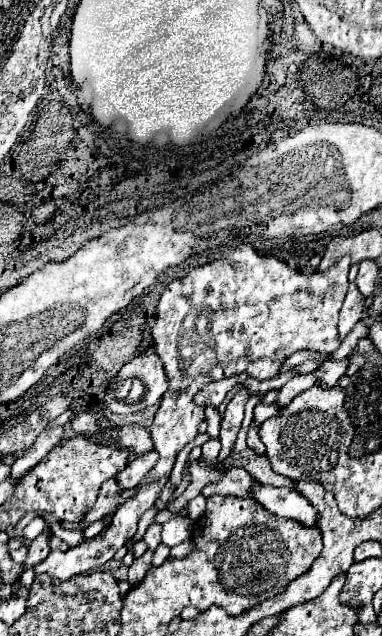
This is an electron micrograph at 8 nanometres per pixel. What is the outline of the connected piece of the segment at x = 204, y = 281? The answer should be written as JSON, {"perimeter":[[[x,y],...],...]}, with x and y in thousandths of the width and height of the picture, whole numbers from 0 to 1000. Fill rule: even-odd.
{"perimeter":[[[636,384],[605,399],[505,421],[490,434],[442,443],[411,478],[411,506],[395,519],[401,544],[411,528],[411,547],[442,550],[411,553],[442,601],[442,613],[427,619],[395,670],[416,726],[380,745],[353,777],[296,808],[296,821],[270,833],[270,846],[217,849],[175,868],[128,868],[113,884],[81,890],[86,899],[181,912],[196,903],[270,890],[348,846],[364,811],[406,792],[421,767],[437,761],[458,717],[521,682],[521,667],[537,654],[531,638],[505,632],[505,619],[537,604],[631,588],[657,569],[694,560],[730,563],[777,550],[877,553],[887,547],[882,503],[908,462],[914,415],[919,412],[898,406],[861,421],[861,428],[793,431],[715,403],[678,403],[662,390]]]}

